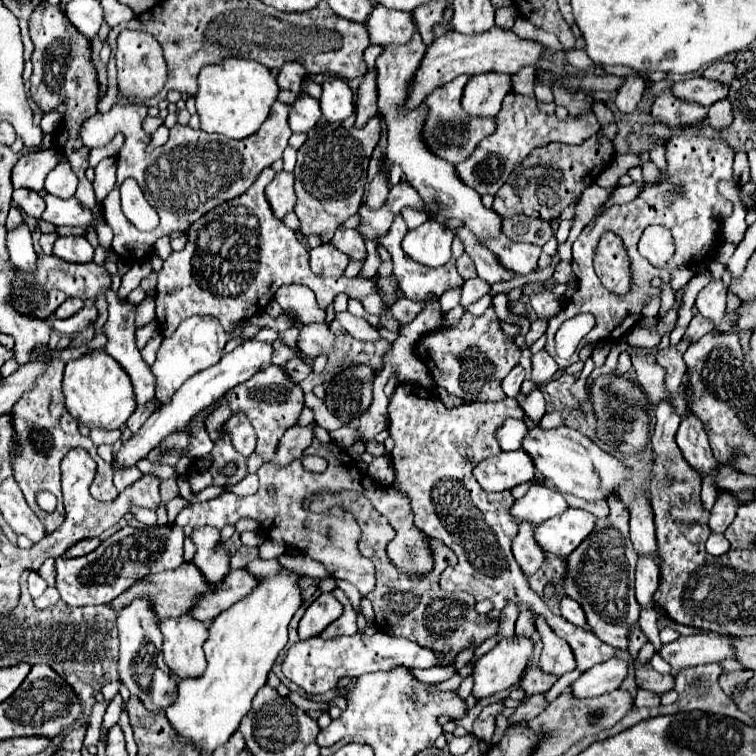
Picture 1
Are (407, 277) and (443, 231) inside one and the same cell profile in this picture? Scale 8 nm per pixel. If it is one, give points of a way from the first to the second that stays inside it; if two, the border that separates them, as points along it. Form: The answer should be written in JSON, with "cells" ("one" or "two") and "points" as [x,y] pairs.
{"cells":"two","points":[[408,230],[405,238],[403,238],[402,247],[406,255],[410,256],[410,259],[426,264],[426,267],[438,268],[447,264],[452,258]]}

